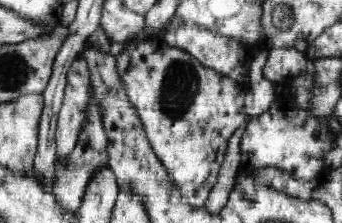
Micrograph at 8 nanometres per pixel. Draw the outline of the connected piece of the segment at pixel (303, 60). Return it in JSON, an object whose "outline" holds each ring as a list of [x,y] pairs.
{"outline":[[[268,47],[268,58],[263,66],[264,77],[275,84],[284,79],[295,78],[303,72],[311,70],[312,63],[304,52],[286,47],[283,50],[274,50]]]}

